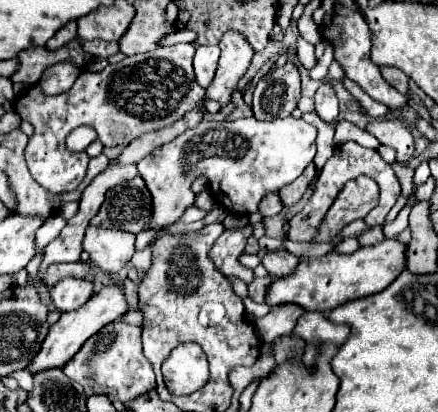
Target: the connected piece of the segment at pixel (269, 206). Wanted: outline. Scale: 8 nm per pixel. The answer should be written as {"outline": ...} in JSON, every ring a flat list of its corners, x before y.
{"outline":[[279,193,265,195,265,199,259,203,259,211,263,213,263,217,271,217,271,215,279,213,279,211,281,211,281,199,279,199]]}

